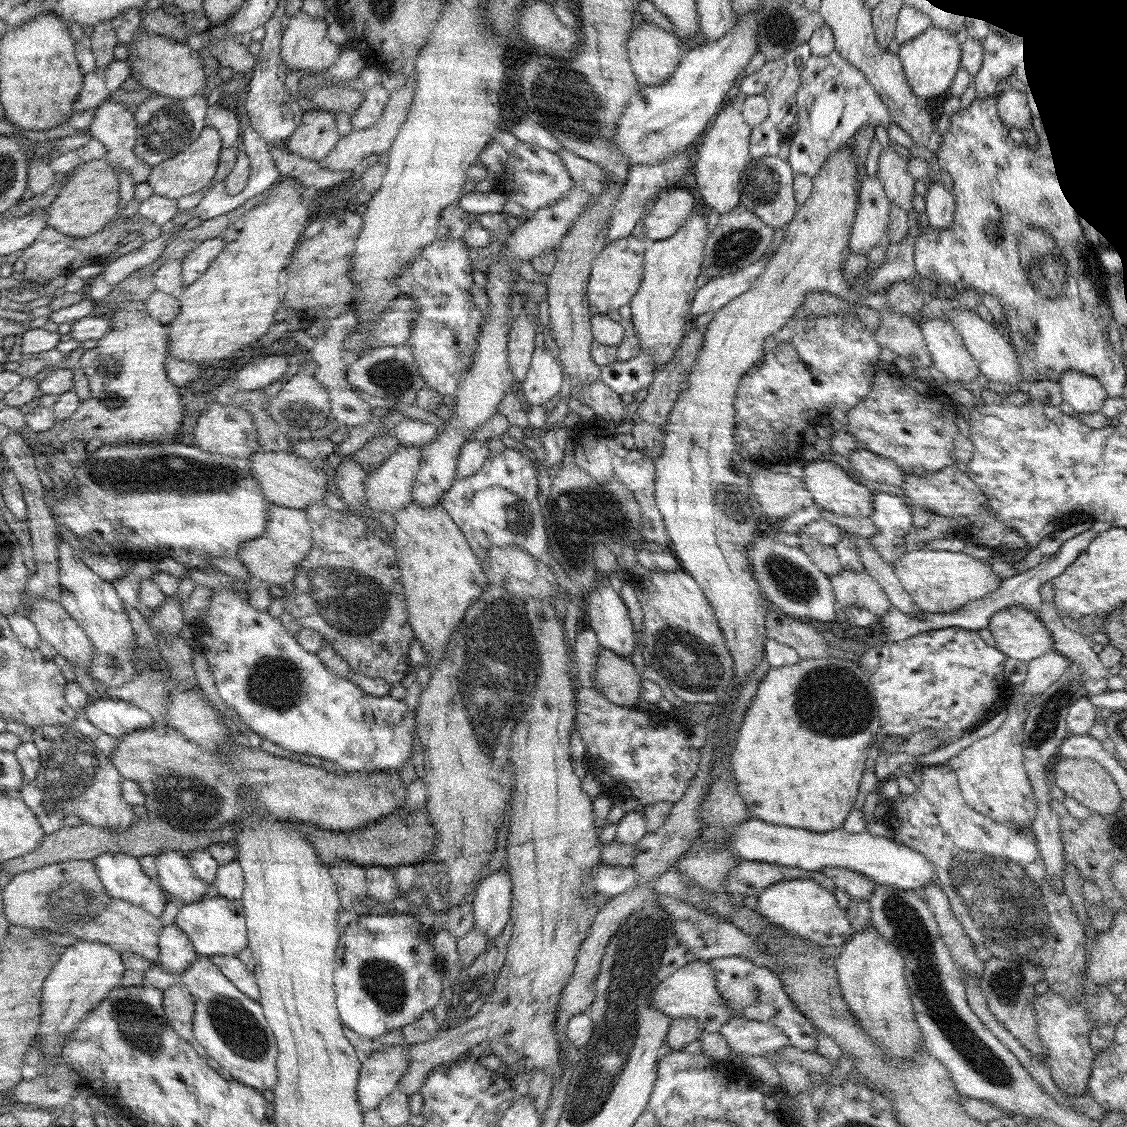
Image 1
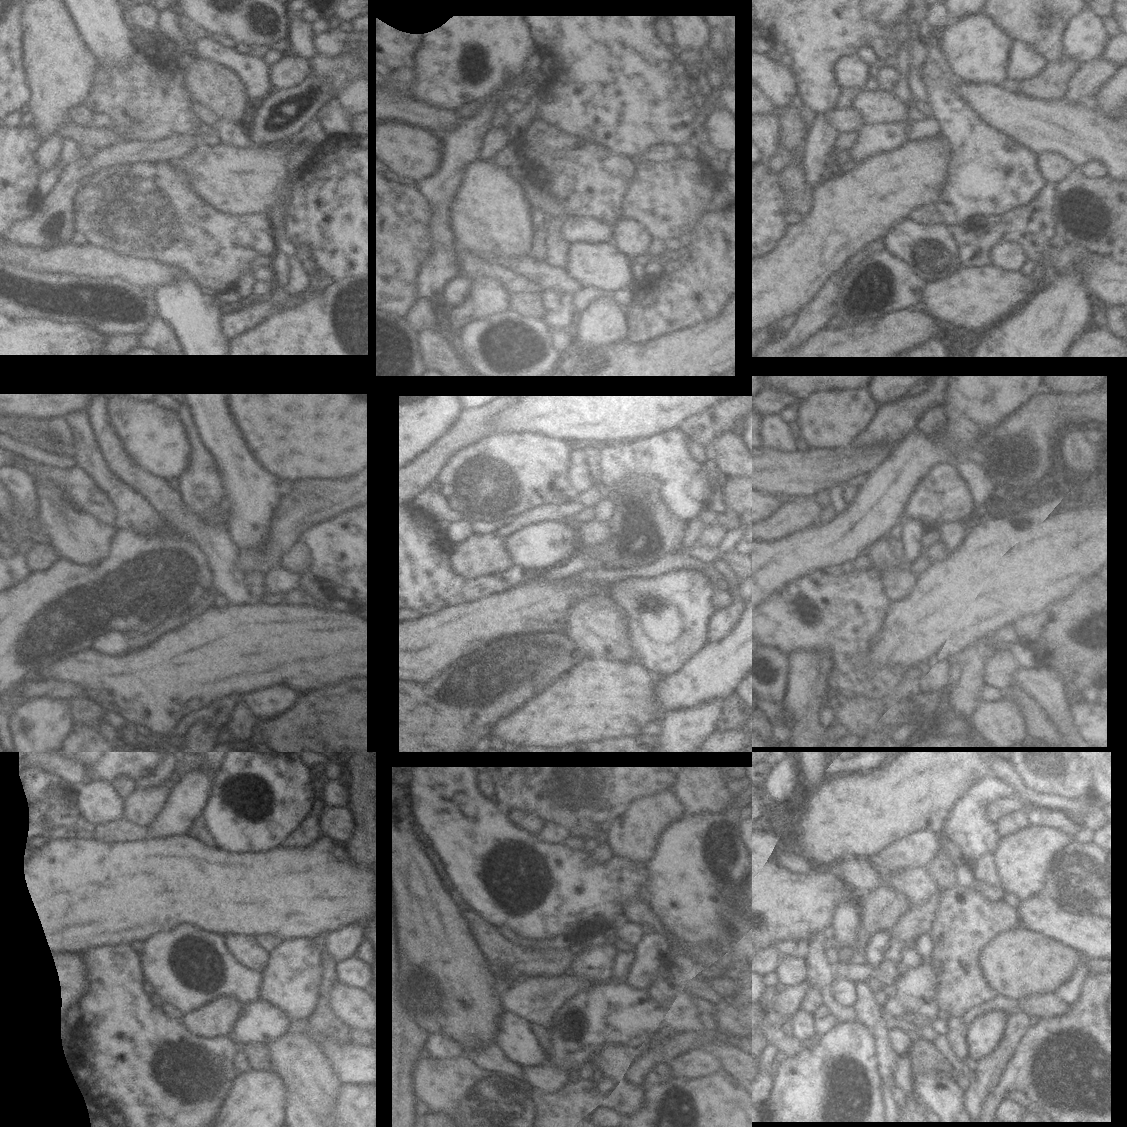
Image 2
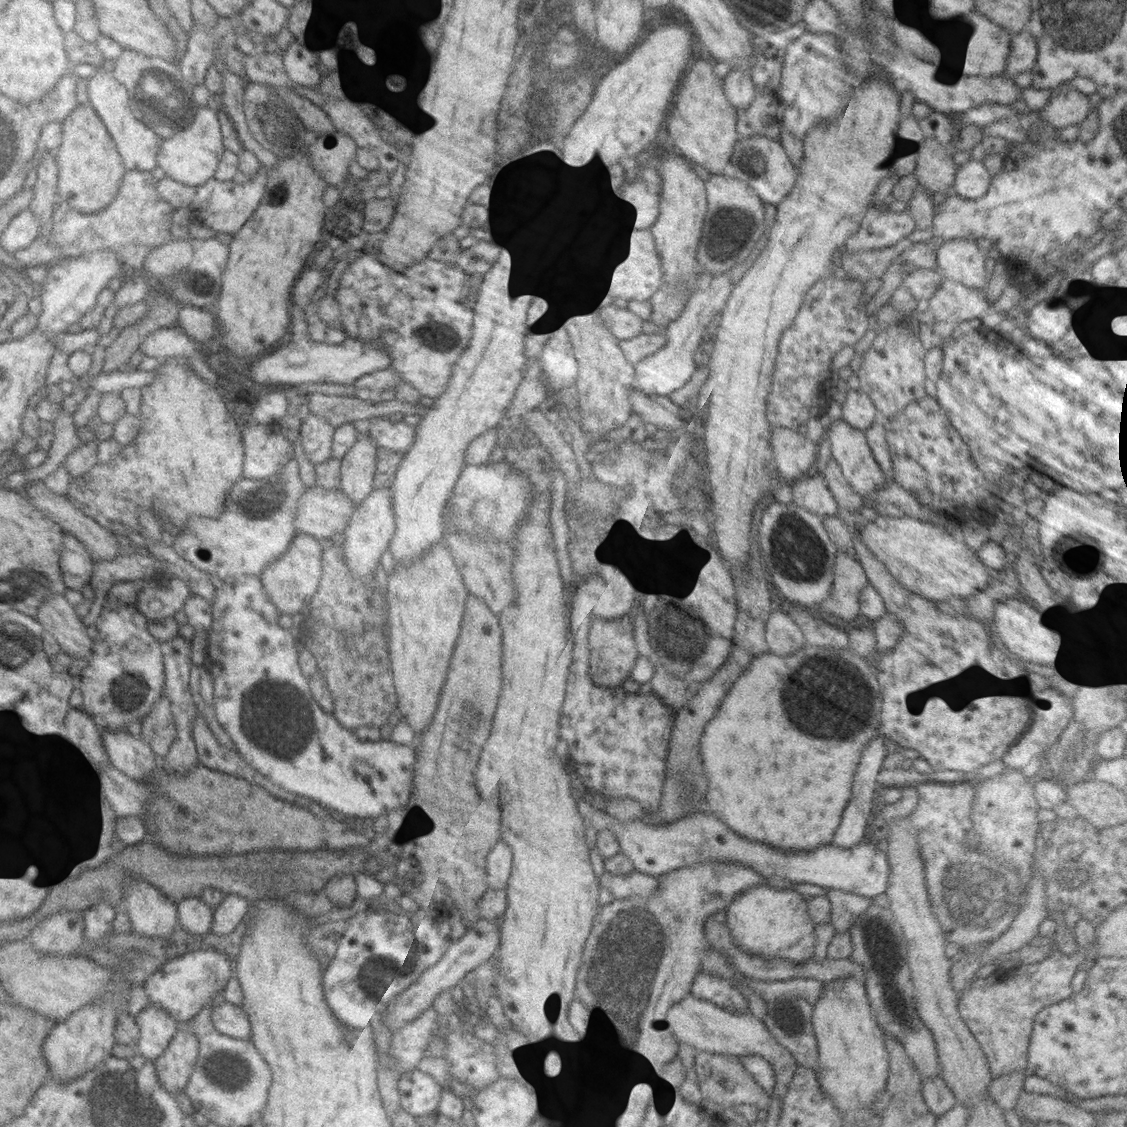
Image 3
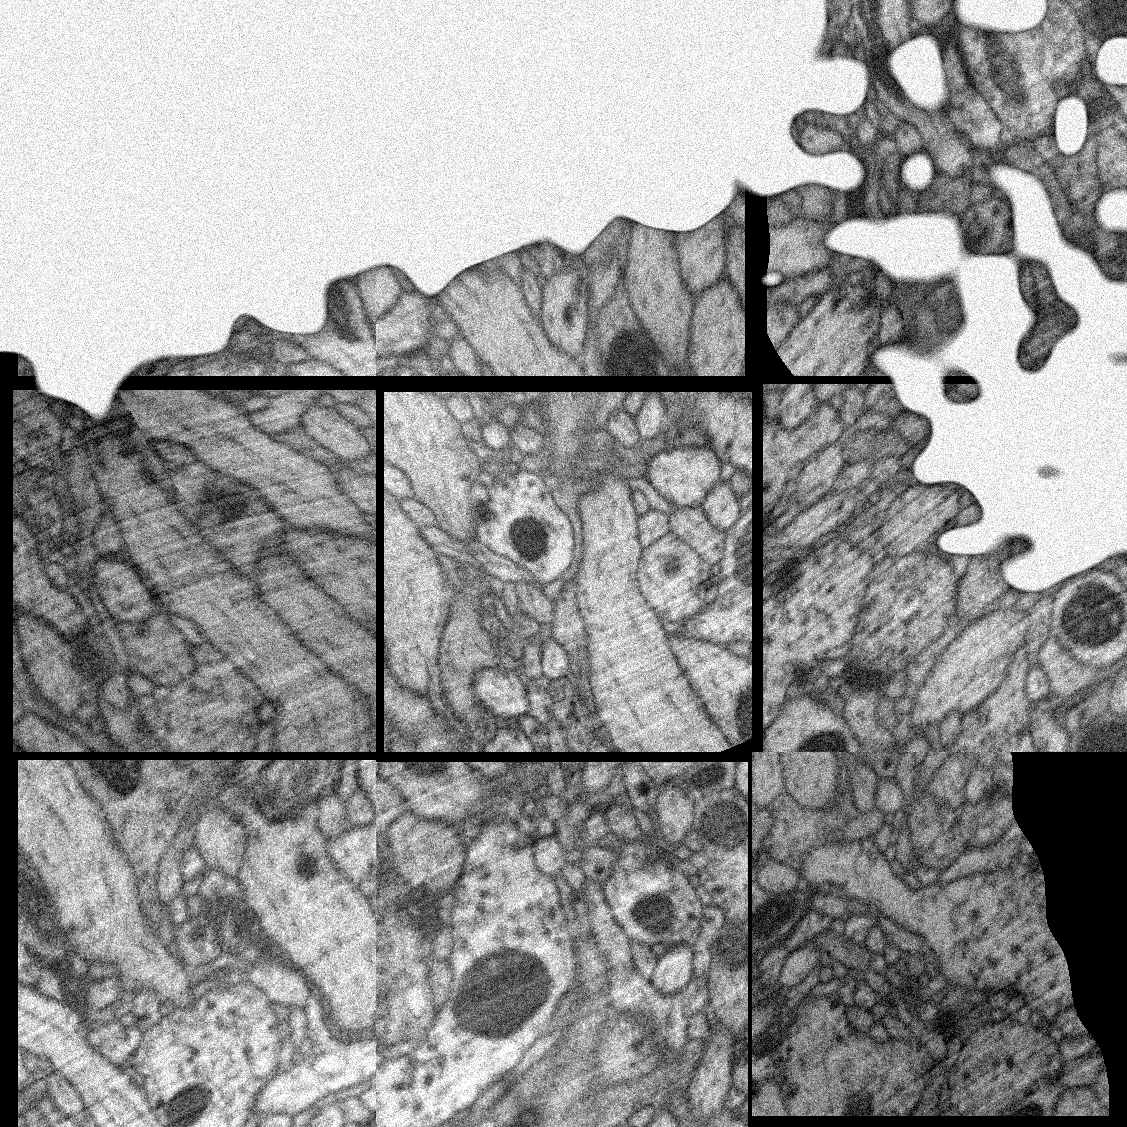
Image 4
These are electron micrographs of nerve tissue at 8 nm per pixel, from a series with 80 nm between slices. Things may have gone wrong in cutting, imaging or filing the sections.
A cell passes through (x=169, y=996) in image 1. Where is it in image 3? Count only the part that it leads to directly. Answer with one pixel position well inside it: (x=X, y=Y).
(x=174, y=1067)

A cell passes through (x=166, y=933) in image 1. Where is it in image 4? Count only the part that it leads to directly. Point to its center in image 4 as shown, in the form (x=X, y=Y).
(x=720, y=504)

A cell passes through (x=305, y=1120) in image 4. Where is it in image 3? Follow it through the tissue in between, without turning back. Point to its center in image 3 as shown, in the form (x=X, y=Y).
(x=398, y=437)

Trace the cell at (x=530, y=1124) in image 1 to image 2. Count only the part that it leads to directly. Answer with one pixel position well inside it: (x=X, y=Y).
(x=39, y=726)

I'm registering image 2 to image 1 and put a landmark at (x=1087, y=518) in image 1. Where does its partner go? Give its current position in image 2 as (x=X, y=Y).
(x=550, y=59)

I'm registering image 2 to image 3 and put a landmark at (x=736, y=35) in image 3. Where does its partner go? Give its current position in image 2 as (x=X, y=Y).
(x=1058, y=244)

